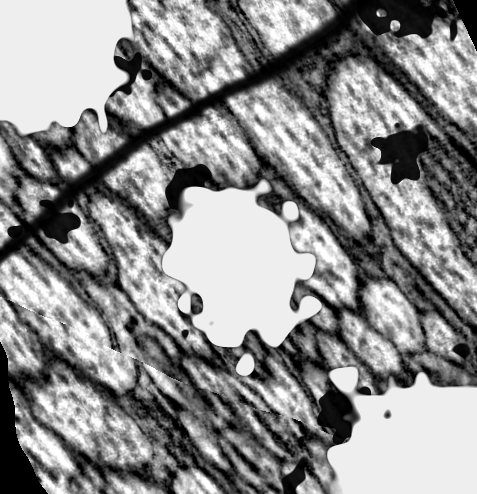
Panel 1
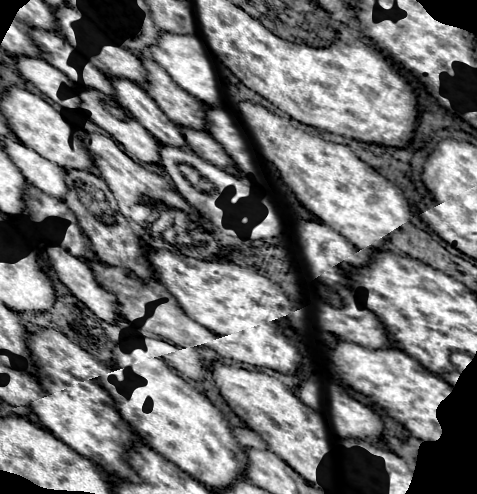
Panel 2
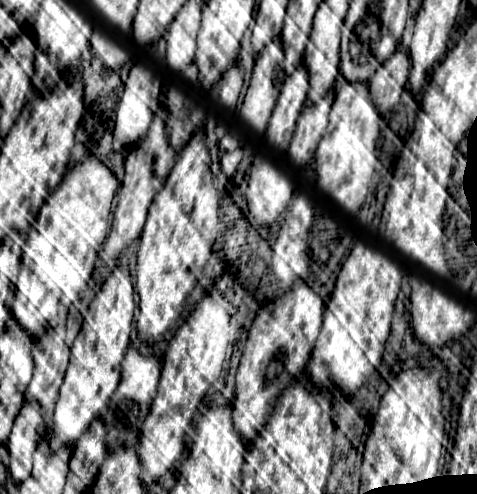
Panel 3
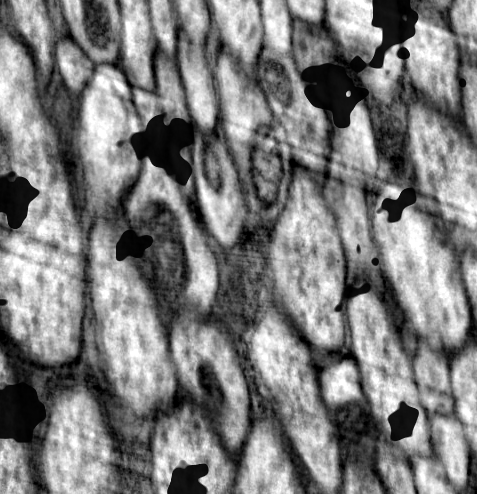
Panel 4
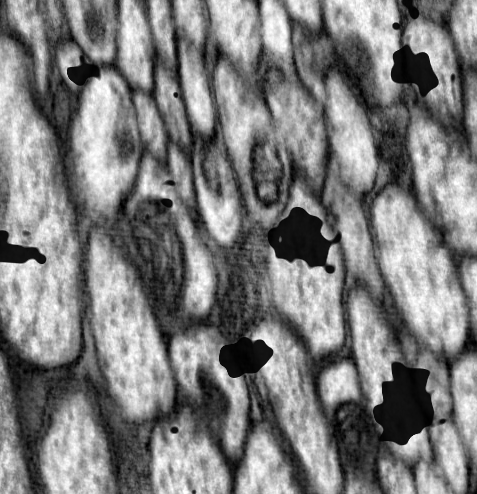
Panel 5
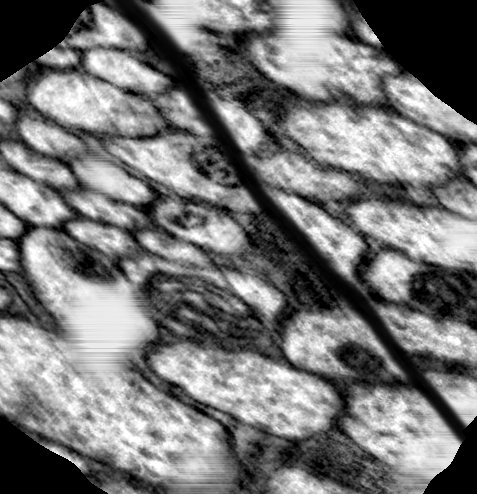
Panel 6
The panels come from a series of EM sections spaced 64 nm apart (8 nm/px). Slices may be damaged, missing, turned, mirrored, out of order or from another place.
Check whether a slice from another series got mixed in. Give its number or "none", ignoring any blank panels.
none

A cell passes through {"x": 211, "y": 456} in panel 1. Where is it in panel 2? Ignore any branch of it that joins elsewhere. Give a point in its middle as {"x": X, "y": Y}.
{"x": 74, "y": 273}

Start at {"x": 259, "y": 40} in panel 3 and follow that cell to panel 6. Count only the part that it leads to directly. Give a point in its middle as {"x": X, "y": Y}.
{"x": 56, "y": 142}

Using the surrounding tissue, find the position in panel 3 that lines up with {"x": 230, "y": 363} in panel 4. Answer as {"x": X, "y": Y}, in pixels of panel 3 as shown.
{"x": 254, "y": 352}

